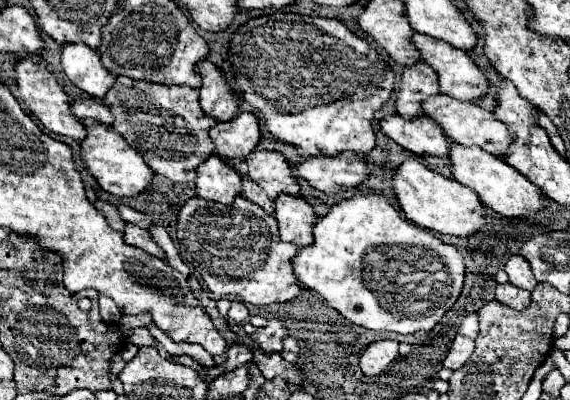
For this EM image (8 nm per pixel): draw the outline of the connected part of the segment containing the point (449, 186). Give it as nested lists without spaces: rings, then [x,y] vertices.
[[[413,156],[393,170],[391,188],[407,220],[411,220],[413,224],[419,224],[421,228],[427,228],[439,234],[451,234],[451,236],[471,236],[485,226],[483,204],[473,190],[427,168]]]

